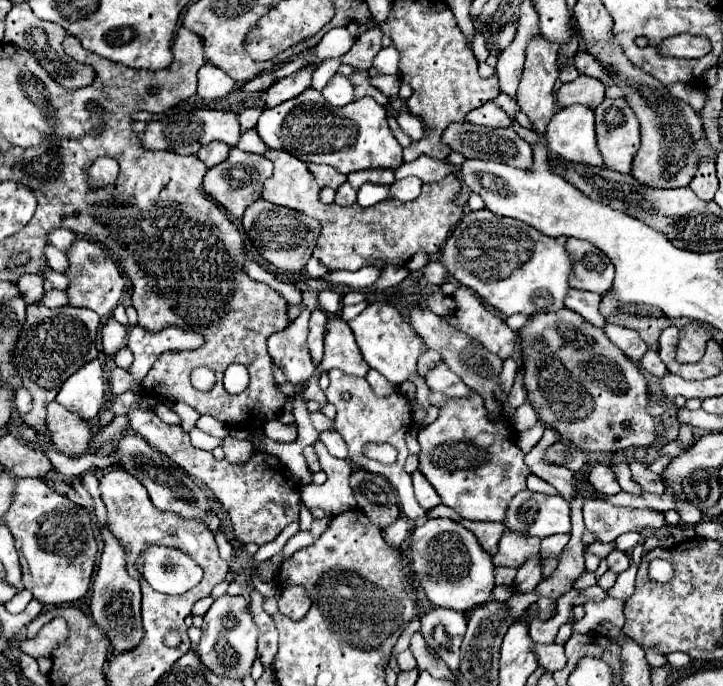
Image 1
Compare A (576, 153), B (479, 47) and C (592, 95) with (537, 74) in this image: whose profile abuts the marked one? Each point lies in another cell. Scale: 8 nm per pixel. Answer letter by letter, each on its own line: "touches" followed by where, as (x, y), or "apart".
A: touches (549, 121)
B: apart
C: touches (555, 100)

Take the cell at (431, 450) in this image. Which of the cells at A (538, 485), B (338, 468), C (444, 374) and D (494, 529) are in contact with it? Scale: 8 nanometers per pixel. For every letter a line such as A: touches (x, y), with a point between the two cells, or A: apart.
A: touches (526, 480)
B: apart
C: touches (460, 397)
D: touches (482, 520)

